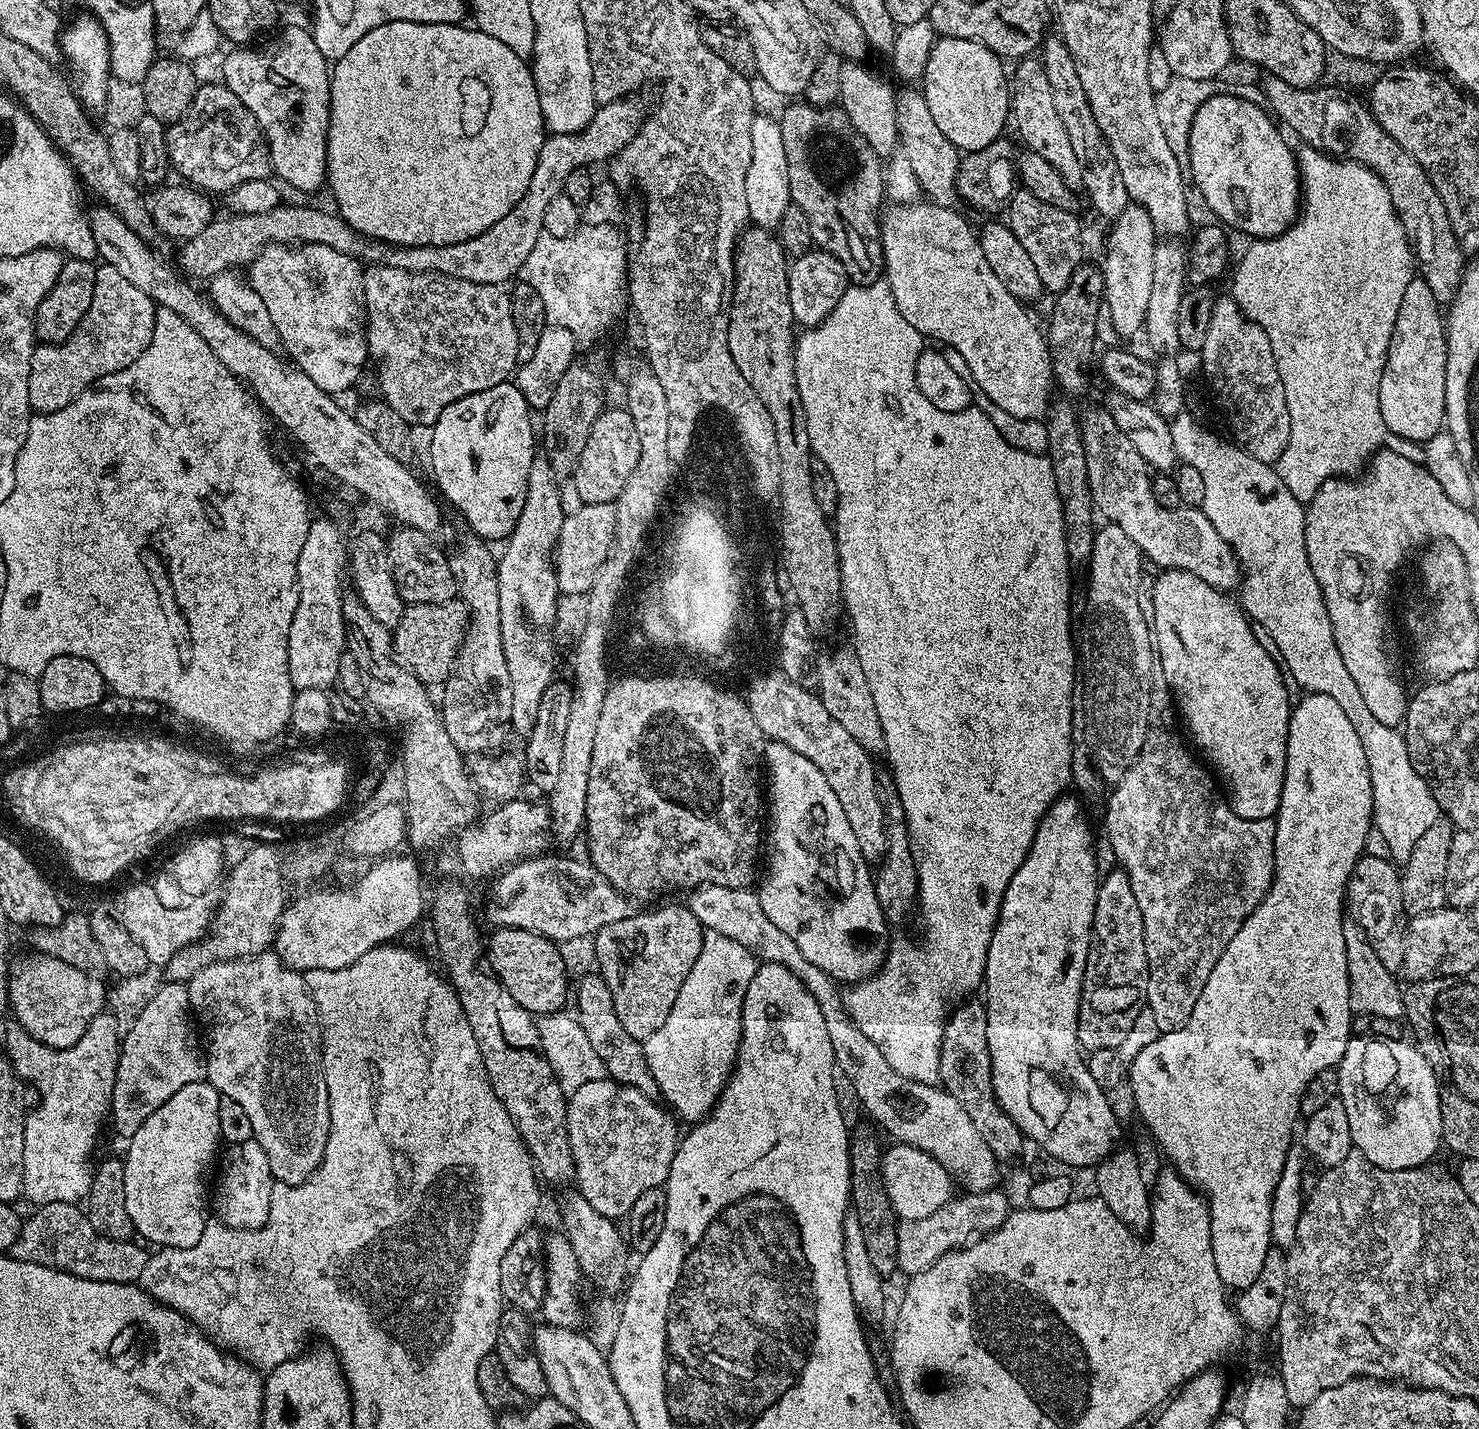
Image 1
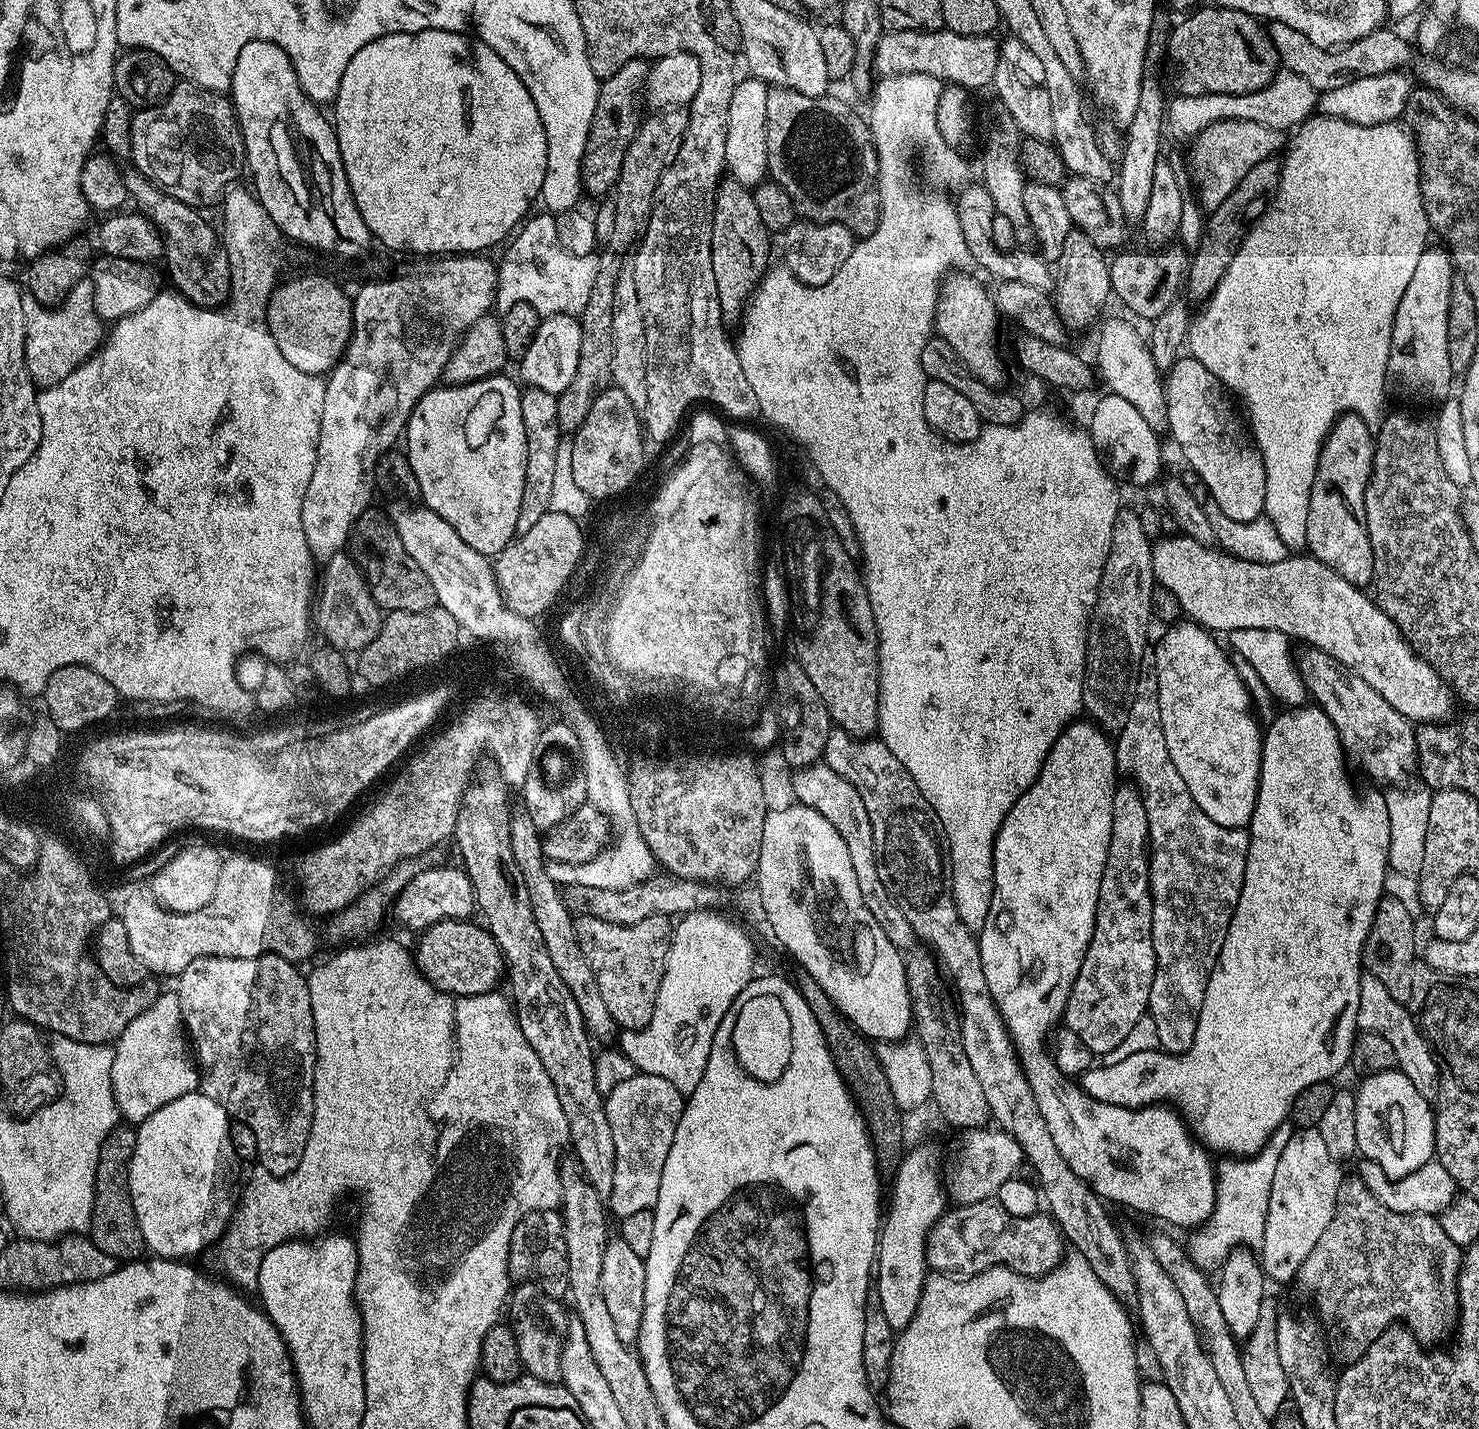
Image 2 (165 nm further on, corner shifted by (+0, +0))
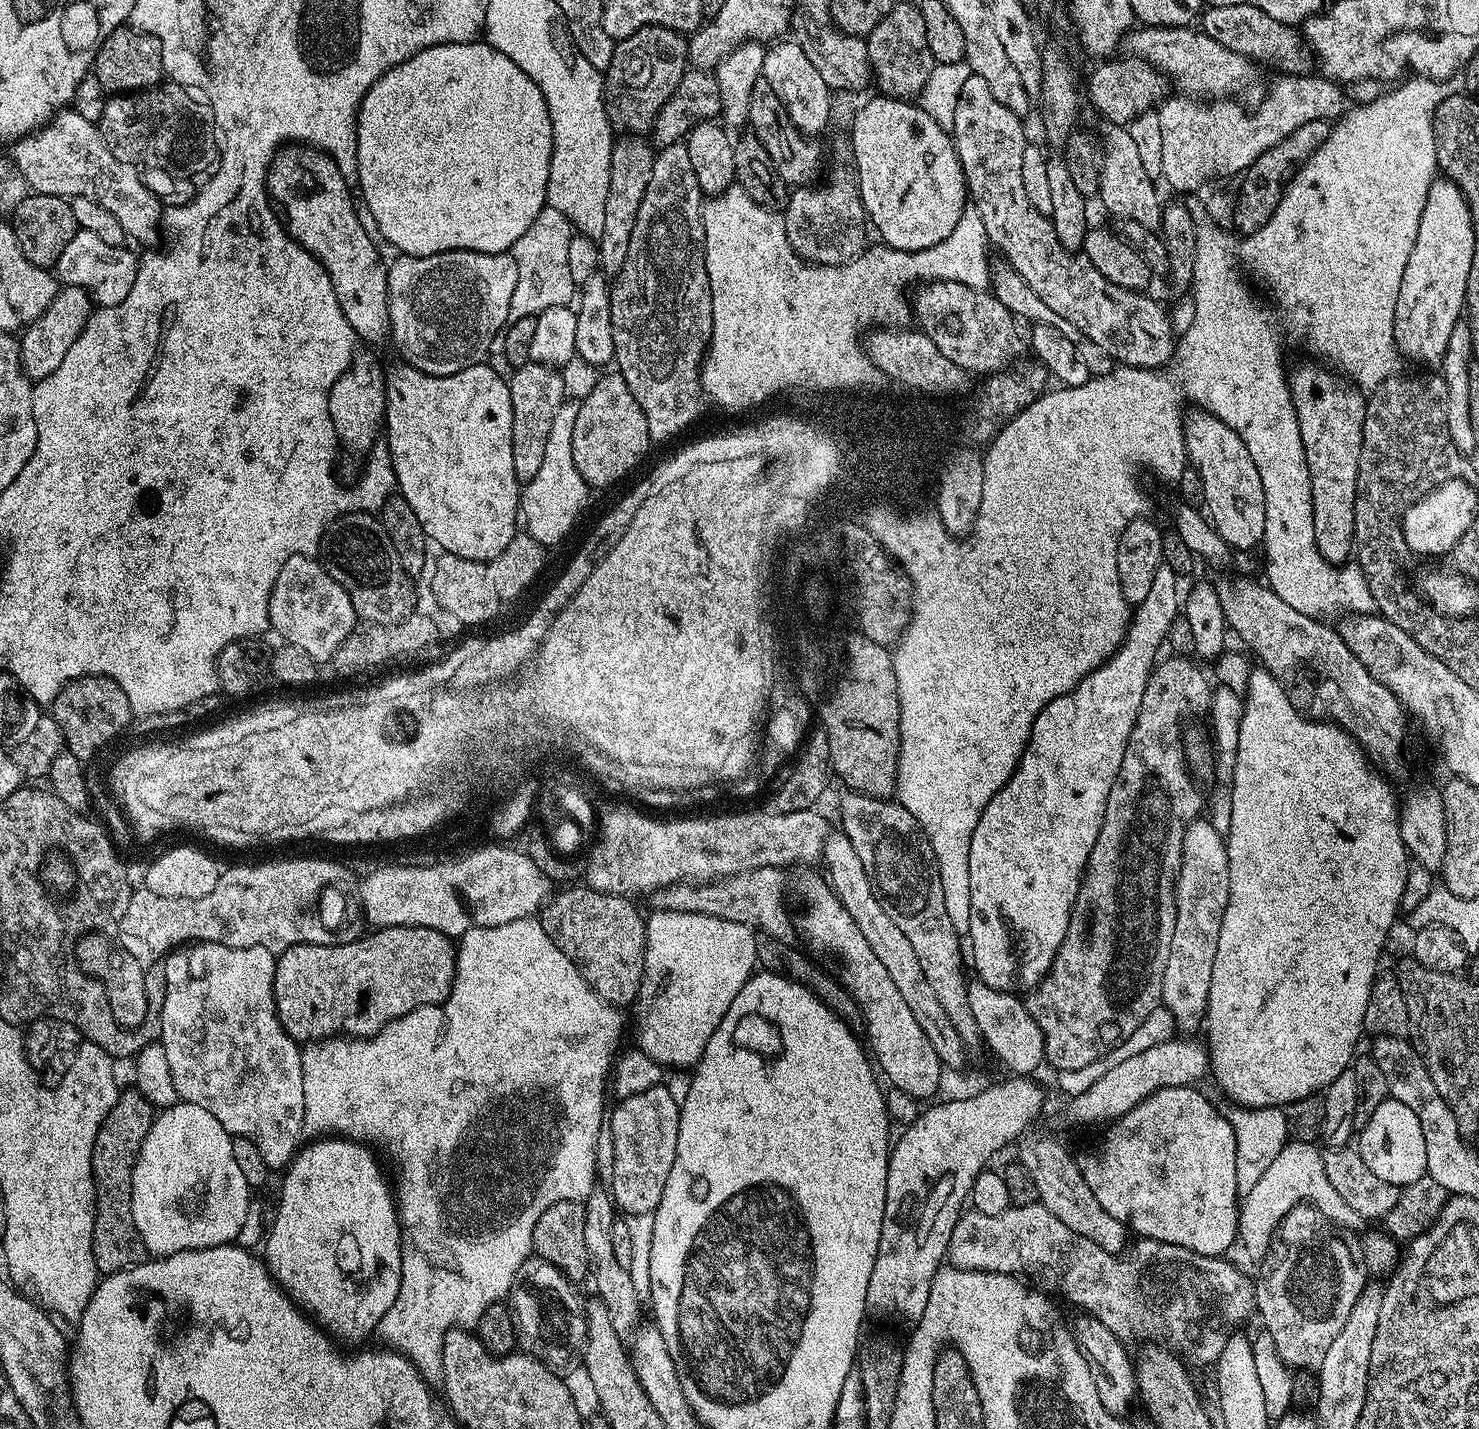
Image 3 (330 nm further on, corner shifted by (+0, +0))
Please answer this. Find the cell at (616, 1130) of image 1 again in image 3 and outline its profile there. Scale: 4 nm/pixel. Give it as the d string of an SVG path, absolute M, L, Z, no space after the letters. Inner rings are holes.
M667 1086L642 1090L642 1094L625 1096L616 1109L611 1109L608 1125L614 1134L614 1174L610 1183L610 1195L621 1213L646 1215L655 1213L658 1202L662 1202L662 1190L666 1190L666 1178L674 1167L674 1158L678 1150L678 1122L680 1104L672 1097Z

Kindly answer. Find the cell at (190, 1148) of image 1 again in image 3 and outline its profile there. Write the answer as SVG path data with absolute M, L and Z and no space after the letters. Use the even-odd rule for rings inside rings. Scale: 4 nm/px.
M177 1102L163 1109L153 1119L150 1134L142 1142L142 1150L134 1166L132 1205L134 1226L142 1234L142 1242L153 1257L173 1256L186 1250L213 1248L231 1244L248 1220L248 1186L234 1158L233 1136L202 1106Z

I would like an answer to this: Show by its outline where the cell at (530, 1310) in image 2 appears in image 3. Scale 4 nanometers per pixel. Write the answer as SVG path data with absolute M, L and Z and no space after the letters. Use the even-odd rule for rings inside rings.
M529 1258L518 1266L514 1282L506 1300L512 1309L519 1351L542 1362L557 1374L572 1372L581 1367L588 1321L584 1318L585 1305L576 1297L577 1285L565 1278L558 1266L539 1258Z

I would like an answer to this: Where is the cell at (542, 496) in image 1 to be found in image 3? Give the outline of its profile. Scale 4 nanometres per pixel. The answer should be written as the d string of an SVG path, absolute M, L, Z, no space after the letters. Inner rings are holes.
M531 362L515 369L508 380L510 390L510 406L514 414L512 427L512 445L514 446L514 470L521 482L527 482L538 474L544 461L544 451L548 436L554 426L554 414L564 403L566 397L563 390L563 378L555 368L547 368L545 364Z

